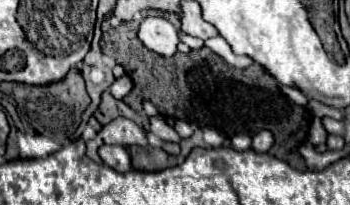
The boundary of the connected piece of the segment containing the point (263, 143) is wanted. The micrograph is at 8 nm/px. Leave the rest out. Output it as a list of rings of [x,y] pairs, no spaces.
[[[262,130],[262,132],[258,132],[258,134],[252,138],[251,148],[254,152],[268,152],[270,146],[272,146],[272,142],[274,142],[272,134],[270,134],[268,130]]]

